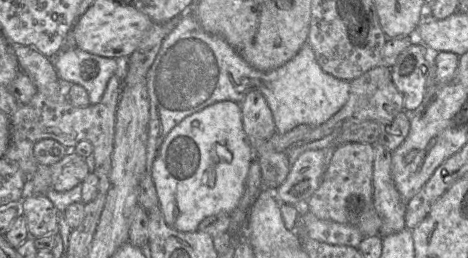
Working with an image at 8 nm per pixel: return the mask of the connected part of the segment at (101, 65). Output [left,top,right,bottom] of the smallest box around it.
[52,48,127,105]

